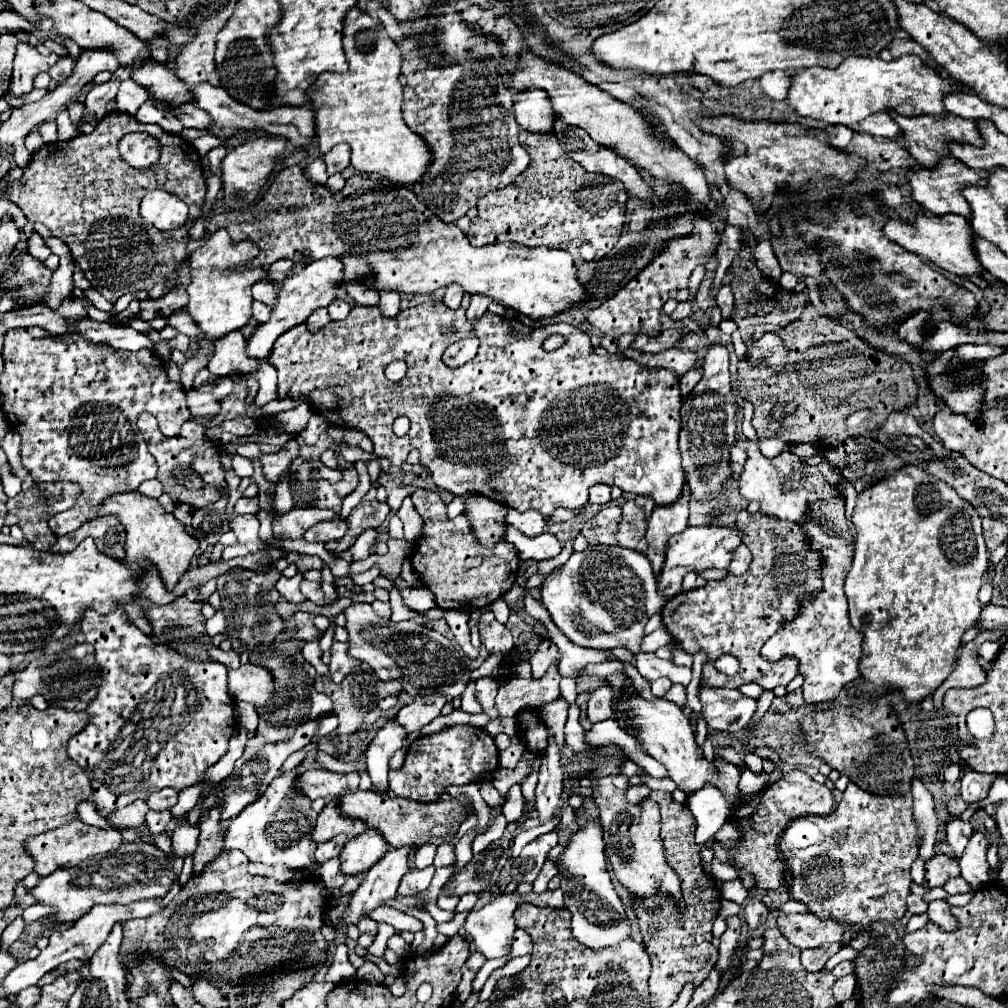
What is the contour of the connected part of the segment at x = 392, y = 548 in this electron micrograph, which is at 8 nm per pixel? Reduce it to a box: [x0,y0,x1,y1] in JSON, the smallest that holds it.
[350,538,405,580]

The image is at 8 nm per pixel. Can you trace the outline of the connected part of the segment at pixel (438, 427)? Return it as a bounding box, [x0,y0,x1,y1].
[269,302,685,518]

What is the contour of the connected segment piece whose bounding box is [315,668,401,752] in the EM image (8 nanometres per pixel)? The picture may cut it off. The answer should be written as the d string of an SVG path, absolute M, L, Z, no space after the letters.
M369 668L353 670L351 674L345 676L345 680L341 684L335 684L329 676L317 676L315 678L315 688L319 692L325 692L333 700L333 714L339 718L339 730L337 730L337 736L335 736L335 744L341 748L341 752L347 750L351 734L355 734L361 728L363 718L367 716L367 712L371 712L379 704L379 700L383 700L389 692L391 694L401 692L399 682L383 682Z

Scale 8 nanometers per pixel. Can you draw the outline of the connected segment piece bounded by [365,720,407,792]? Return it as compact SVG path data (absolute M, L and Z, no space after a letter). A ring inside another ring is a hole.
M391 720L369 742L365 756L367 756L367 770L373 780L375 792L387 792L389 758L401 748L405 738L407 738L407 732L403 730L403 726Z

